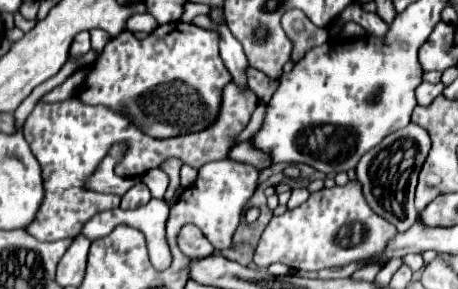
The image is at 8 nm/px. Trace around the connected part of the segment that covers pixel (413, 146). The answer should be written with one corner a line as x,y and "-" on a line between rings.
410,122
406,128
396,130
396,134
386,136
378,146
366,152
356,166
358,182
362,184
362,192
368,206
376,214
392,222
398,228
398,232
408,230
412,222
416,222
418,210
414,208
414,188
428,152
430,152
428,132
422,126

